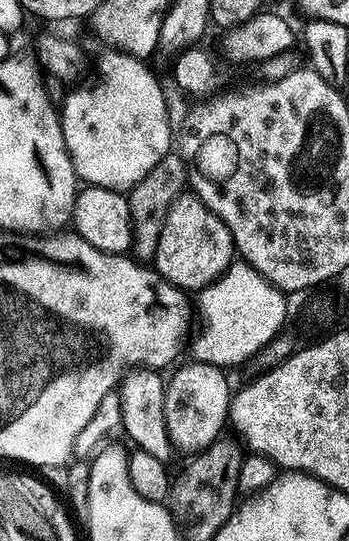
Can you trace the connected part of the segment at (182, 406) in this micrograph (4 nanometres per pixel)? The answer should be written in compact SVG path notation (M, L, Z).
M188 362L186 367L180 367L172 375L172 380L167 380L165 391L165 421L166 425L172 425L168 431L169 439L177 452L192 451L199 453L221 436L220 429L225 427L230 406L230 390L228 391L228 379L223 370L209 363Z

